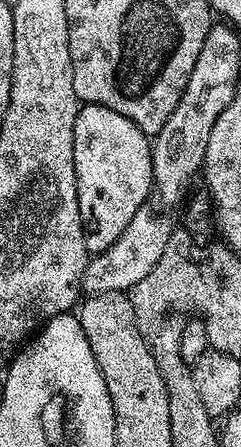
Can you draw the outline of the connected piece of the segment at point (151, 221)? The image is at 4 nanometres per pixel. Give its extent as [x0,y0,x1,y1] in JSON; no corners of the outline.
[81,206,175,293]

